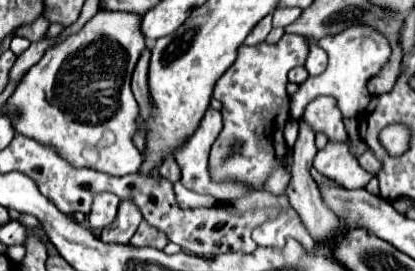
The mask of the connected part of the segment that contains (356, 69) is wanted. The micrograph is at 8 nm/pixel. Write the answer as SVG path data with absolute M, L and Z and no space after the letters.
M353 25L353 27L347 27L343 33L327 35L325 39L319 39L319 41L309 39L309 37L305 37L305 39L307 39L309 43L313 43L313 45L319 45L319 47L329 55L329 67L325 69L325 81L321 81L321 87L313 87L313 95L309 95L309 97L291 97L291 117L293 117L293 119L301 119L303 113L305 113L307 103L313 101L313 99L317 99L317 97L321 97L321 95L333 97L333 99L337 101L337 107L341 109L343 117L357 117L357 115L367 107L367 103L369 103L367 81L369 81L373 75L377 75L377 73L381 71L381 67L389 61L389 55L391 55L391 45L389 45L389 41L387 41L381 33L377 33L373 27L369 27L369 25Z

